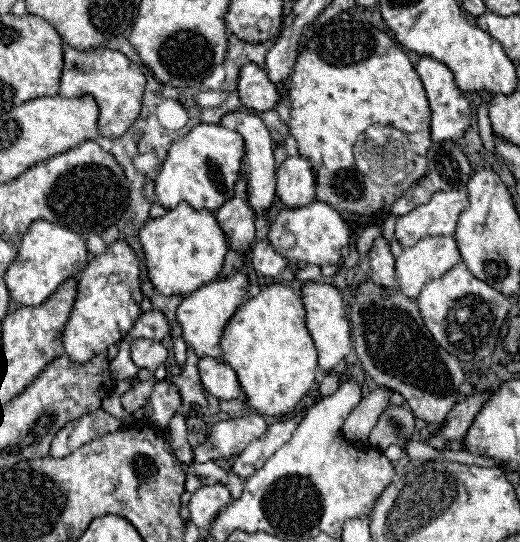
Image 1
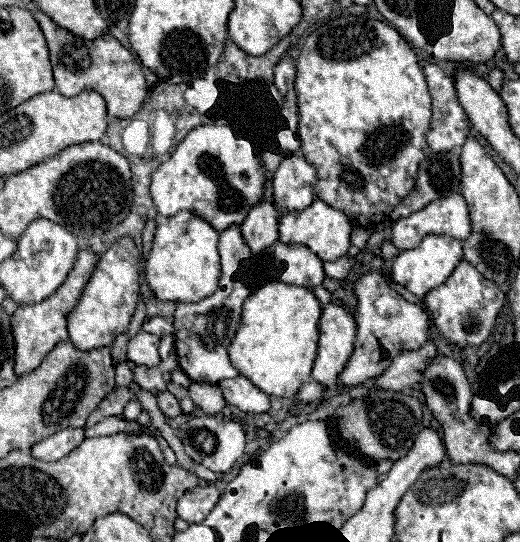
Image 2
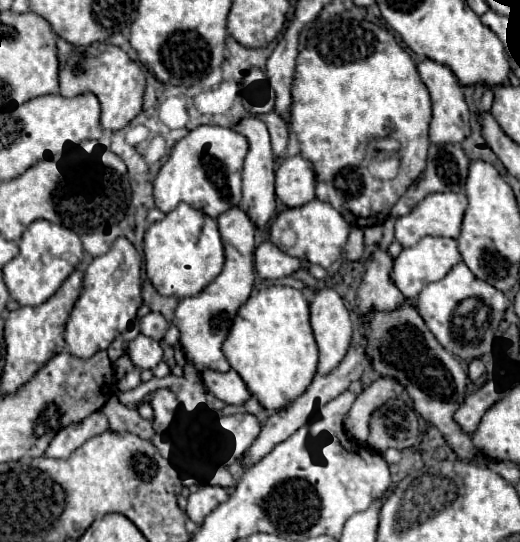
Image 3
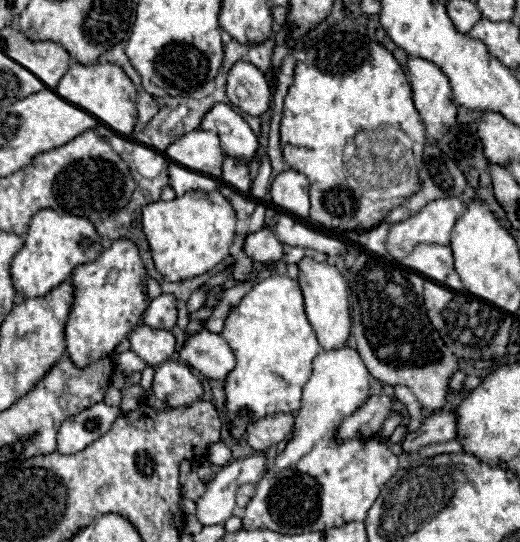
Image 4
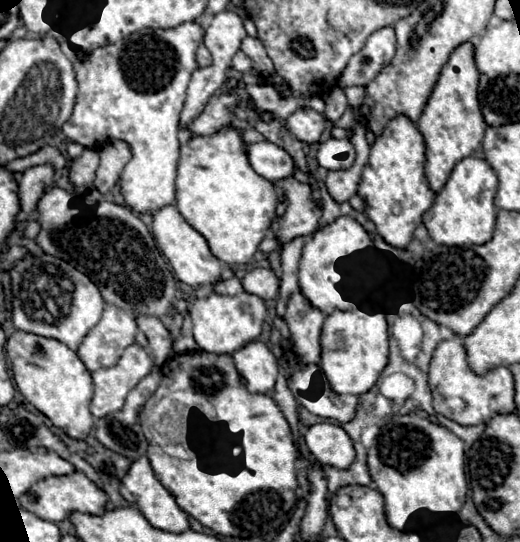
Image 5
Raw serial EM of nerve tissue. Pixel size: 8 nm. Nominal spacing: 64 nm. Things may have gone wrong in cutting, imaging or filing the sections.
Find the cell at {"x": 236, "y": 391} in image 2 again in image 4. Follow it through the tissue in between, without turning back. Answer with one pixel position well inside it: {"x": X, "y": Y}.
{"x": 210, "y": 353}

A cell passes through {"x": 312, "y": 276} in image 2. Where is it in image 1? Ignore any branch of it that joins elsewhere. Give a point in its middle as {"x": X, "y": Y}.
{"x": 267, "y": 263}

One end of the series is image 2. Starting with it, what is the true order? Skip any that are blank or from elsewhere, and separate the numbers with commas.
2, 3, 1, 5, 4

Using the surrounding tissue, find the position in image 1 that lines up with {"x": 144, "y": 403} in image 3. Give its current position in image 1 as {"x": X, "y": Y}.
{"x": 144, "y": 403}

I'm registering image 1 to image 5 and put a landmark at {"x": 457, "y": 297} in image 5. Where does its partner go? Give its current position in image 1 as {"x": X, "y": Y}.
{"x": 84, "y": 178}

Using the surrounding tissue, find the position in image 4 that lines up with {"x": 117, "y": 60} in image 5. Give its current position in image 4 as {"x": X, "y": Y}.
{"x": 323, "y": 514}

